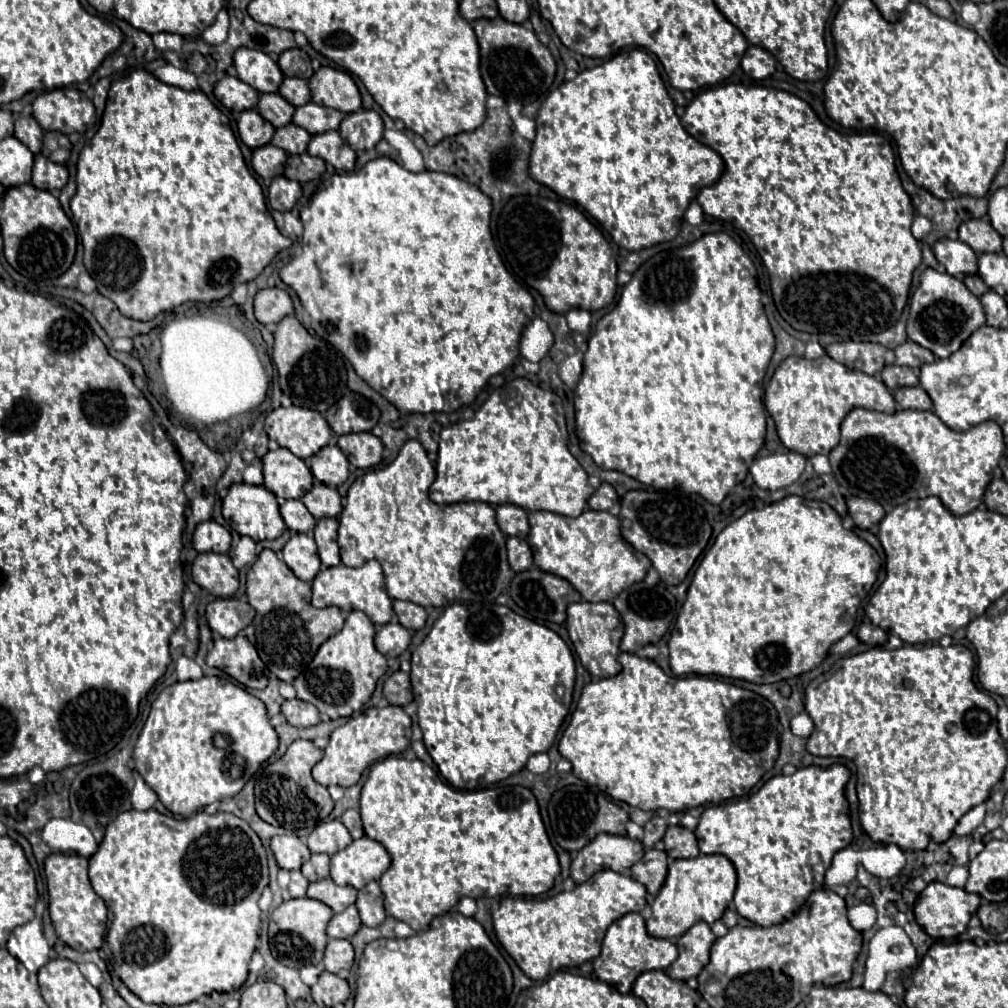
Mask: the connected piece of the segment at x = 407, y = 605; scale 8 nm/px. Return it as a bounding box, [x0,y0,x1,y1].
[394,601,426,631]

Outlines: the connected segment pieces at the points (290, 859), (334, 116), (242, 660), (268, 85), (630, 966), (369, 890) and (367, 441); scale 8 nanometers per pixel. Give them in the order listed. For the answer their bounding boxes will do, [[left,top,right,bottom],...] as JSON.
[[270,835,312,869],[292,101,344,135],[206,633,270,689],[234,47,284,93],[594,913,678,993],[356,881,386,927],[338,433,382,469]]

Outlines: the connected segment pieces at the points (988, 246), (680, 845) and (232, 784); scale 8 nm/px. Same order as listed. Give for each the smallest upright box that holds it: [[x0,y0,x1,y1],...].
[[958,217,1002,255],[664,825,698,859],[132,677,278,817]]

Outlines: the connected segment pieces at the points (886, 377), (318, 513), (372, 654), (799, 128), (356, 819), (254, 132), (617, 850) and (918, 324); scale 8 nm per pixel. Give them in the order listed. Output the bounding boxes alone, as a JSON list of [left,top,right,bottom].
[[882,365,918,389],[302,483,342,517],[294,611,386,719],[682,85,922,341],[340,809,364,839],[238,109,274,149],[570,833,644,883],[906,269,986,359]]

